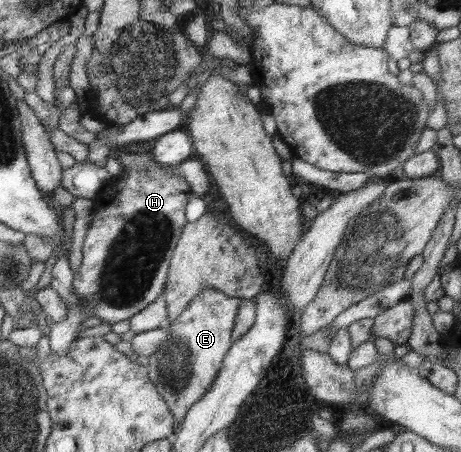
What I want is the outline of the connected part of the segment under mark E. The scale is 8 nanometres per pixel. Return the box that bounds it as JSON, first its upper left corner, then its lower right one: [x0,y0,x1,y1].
[147,289,242,425]

